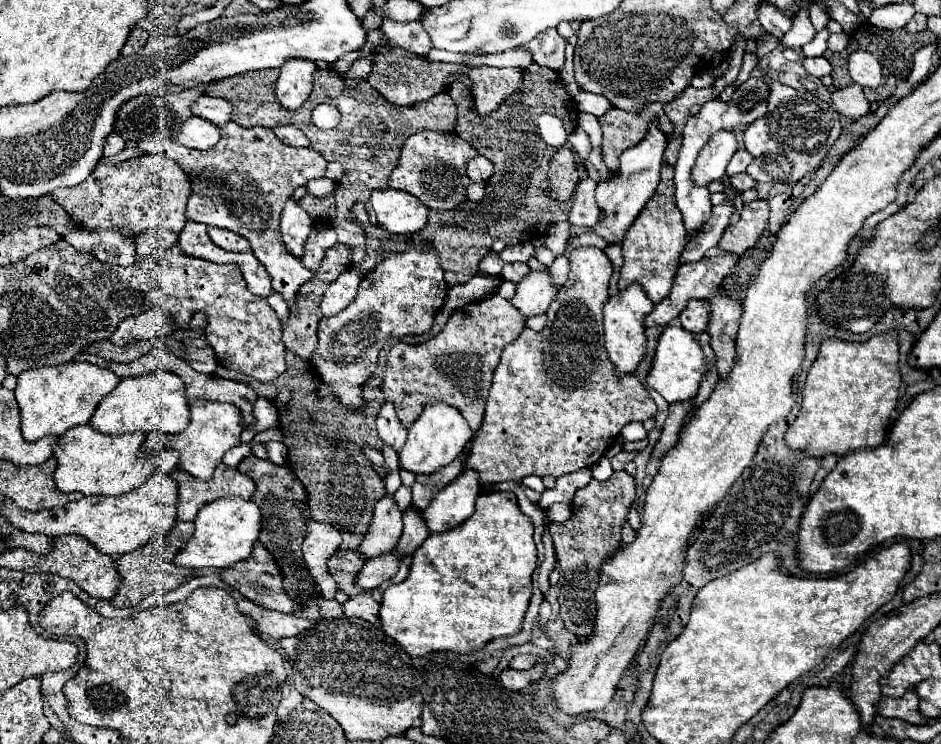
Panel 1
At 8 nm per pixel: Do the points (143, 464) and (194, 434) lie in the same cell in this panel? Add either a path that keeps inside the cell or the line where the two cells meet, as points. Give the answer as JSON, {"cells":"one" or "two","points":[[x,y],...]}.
{"cells":"two","points":[[146,434],[144,452],[146,452],[146,454],[151,454],[152,452],[160,453],[164,450],[177,450],[179,454],[178,466]]}

